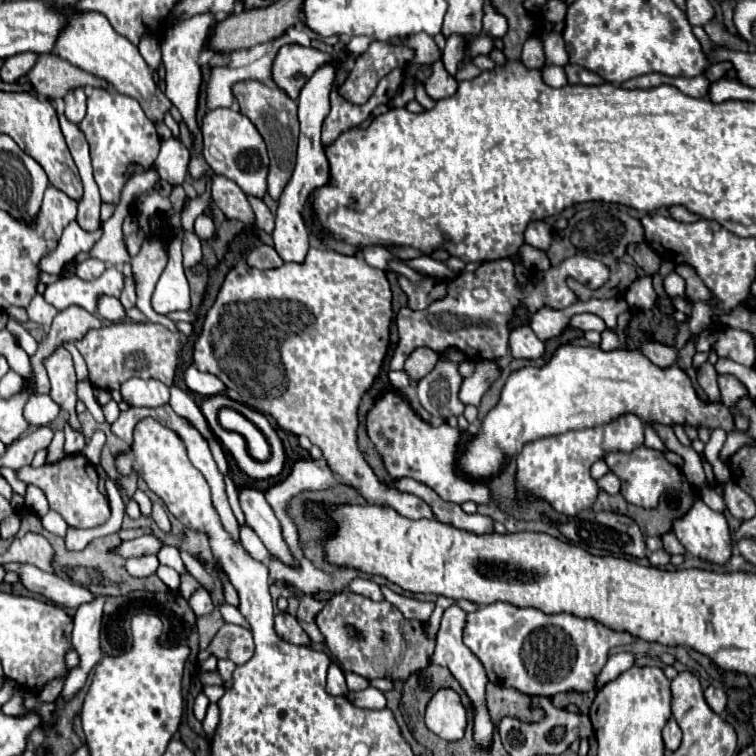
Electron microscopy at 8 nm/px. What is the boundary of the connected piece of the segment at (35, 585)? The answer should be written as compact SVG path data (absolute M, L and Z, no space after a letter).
M8 562L2 564L6 572L16 572L20 576L20 582L34 594L42 594L48 600L52 600L58 606L64 608L78 608L84 602L90 602L94 594L74 582L62 580L56 574L42 572L40 568L24 562Z

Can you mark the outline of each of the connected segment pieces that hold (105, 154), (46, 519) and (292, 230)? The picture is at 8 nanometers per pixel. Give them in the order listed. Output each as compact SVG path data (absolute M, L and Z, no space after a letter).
M94 88L92 94L88 96L86 118L78 126L80 130L84 130L86 140L90 144L94 178L100 188L102 202L118 202L126 180L132 174L152 168L158 156L160 138L156 134L154 122L144 114L136 98L120 94L120 92L110 94L108 90Z
M50 510L46 516L42 516L42 526L44 526L48 532L56 534L56 536L64 536L66 530L68 530L66 520L64 520L58 512L54 512L54 510Z
M340 52L336 54L336 58L324 66L320 66L314 76L304 84L300 98L298 98L298 120L300 120L300 140L298 140L298 160L296 160L296 168L294 174L290 178L290 182L286 184L280 200L278 200L278 212L276 212L276 228L272 232L274 238L274 246L278 250L278 254L282 256L284 262L302 262L306 258L308 252L308 228L304 224L302 218L302 210L304 204L310 196L310 192L318 186L328 184L330 180L330 168L328 168L328 160L324 156L324 148L320 142L320 132L322 132L322 122L330 112L330 92L332 86L336 82L338 76L338 68L342 64L346 64L348 54Z

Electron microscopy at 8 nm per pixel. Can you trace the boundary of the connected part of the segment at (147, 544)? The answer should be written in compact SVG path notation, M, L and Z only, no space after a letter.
M144 534L134 540L124 540L120 546L114 548L114 552L120 554L122 558L140 558L140 556L158 552L160 546L162 546L162 542L158 538L154 538L152 534Z

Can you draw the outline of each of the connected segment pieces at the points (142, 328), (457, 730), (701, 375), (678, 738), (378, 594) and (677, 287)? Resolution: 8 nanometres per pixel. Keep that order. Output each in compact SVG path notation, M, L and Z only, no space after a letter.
M118 322L102 326L98 330L88 330L84 338L74 342L80 354L84 356L90 372L90 382L102 390L120 388L132 376L138 378L156 378L170 386L174 380L174 370L178 364L180 334L170 332L162 324L138 324L138 322Z
M440 688L426 708L426 726L444 740L460 740L468 728L468 710L456 710L452 688Z
M704 362L702 368L698 368L698 384L706 392L706 396L712 398L712 400L720 398L720 390L718 390L716 378L718 378L718 374L716 374L716 370L714 370L714 366L710 362Z
M670 718L668 720L668 724L664 726L664 746L668 748L668 750L678 750L680 748L680 742L682 742L682 730L680 730L680 726L676 724L676 720L674 718Z
M356 578L350 582L350 590L360 594L360 596L366 596L370 600L384 600L384 594L380 590L380 586L372 580L364 580L364 578Z
M676 272L664 278L664 288L668 296L684 296L684 280Z

